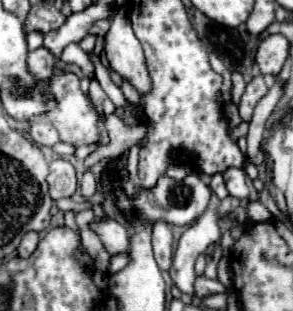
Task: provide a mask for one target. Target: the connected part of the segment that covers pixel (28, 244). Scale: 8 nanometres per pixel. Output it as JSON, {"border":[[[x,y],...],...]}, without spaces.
{"border":[[[28,232],[28,234],[22,238],[20,246],[18,246],[18,256],[20,256],[20,258],[28,258],[28,256],[36,250],[38,240],[40,240],[40,236],[38,236],[36,232]]]}

